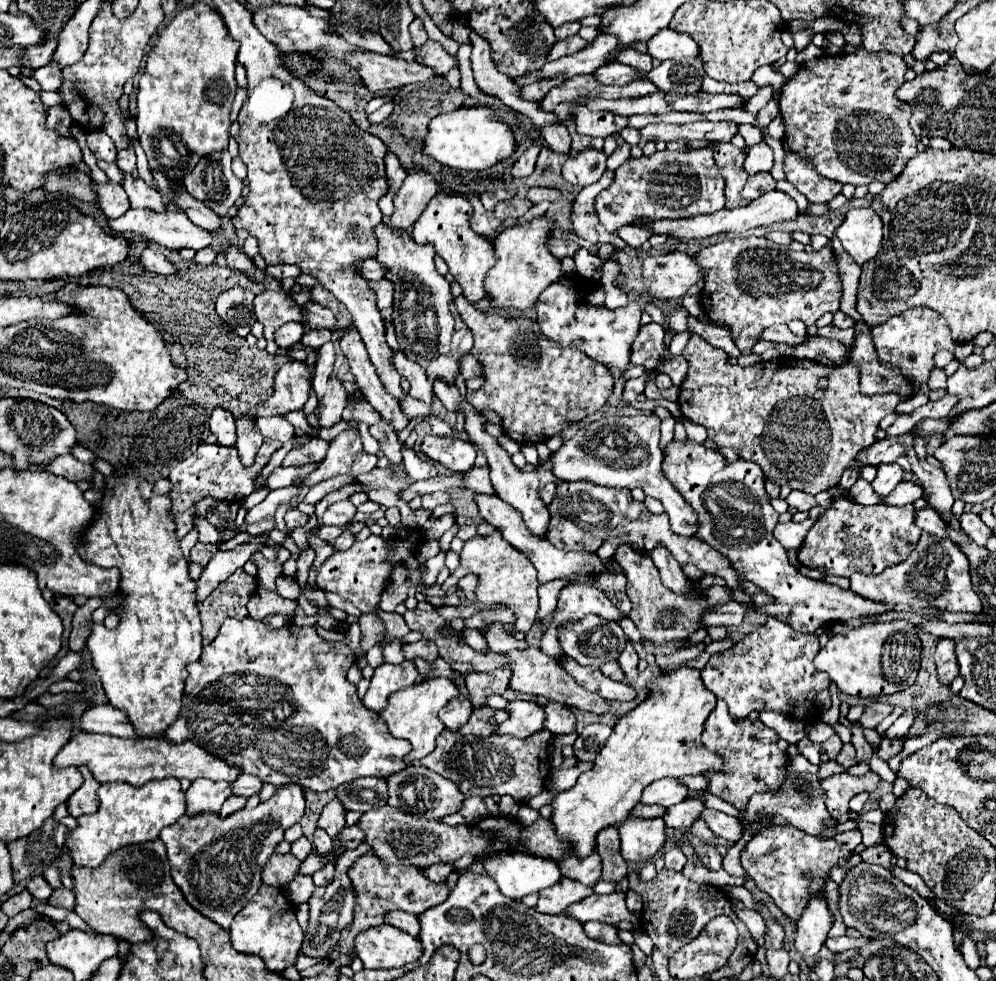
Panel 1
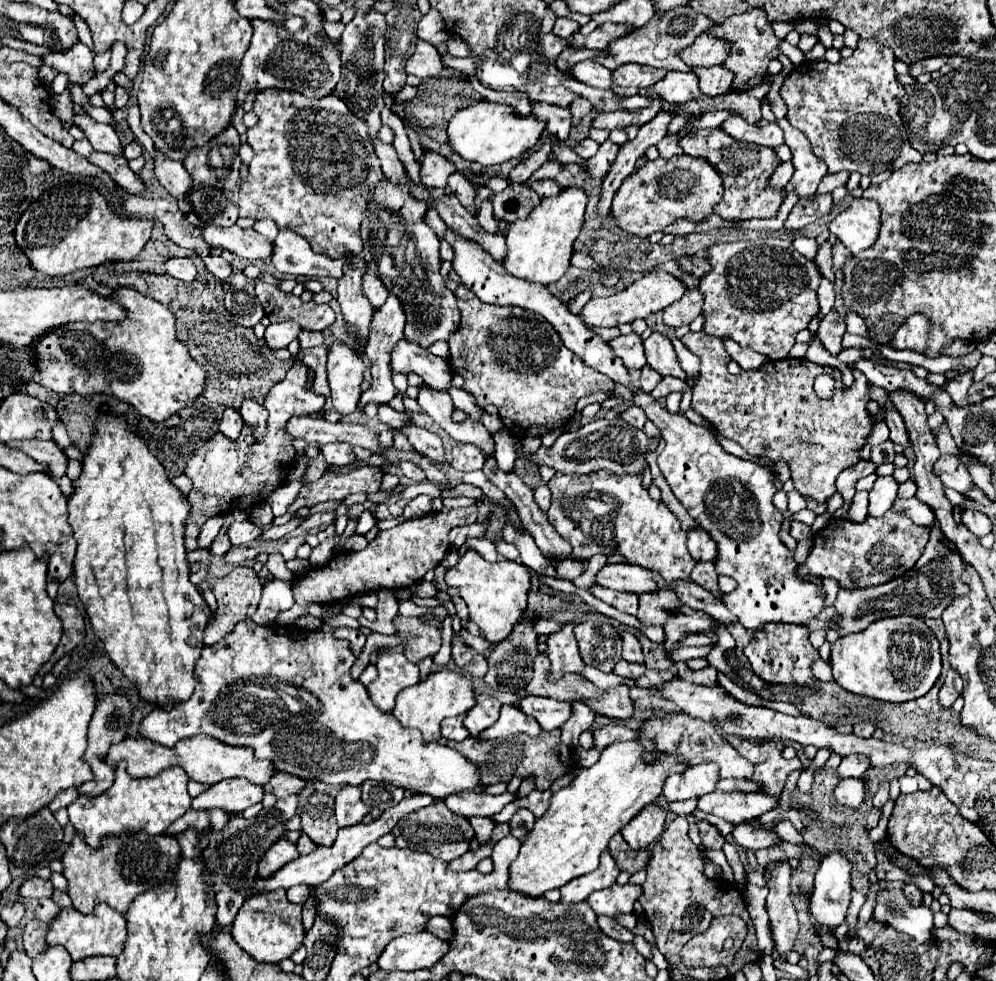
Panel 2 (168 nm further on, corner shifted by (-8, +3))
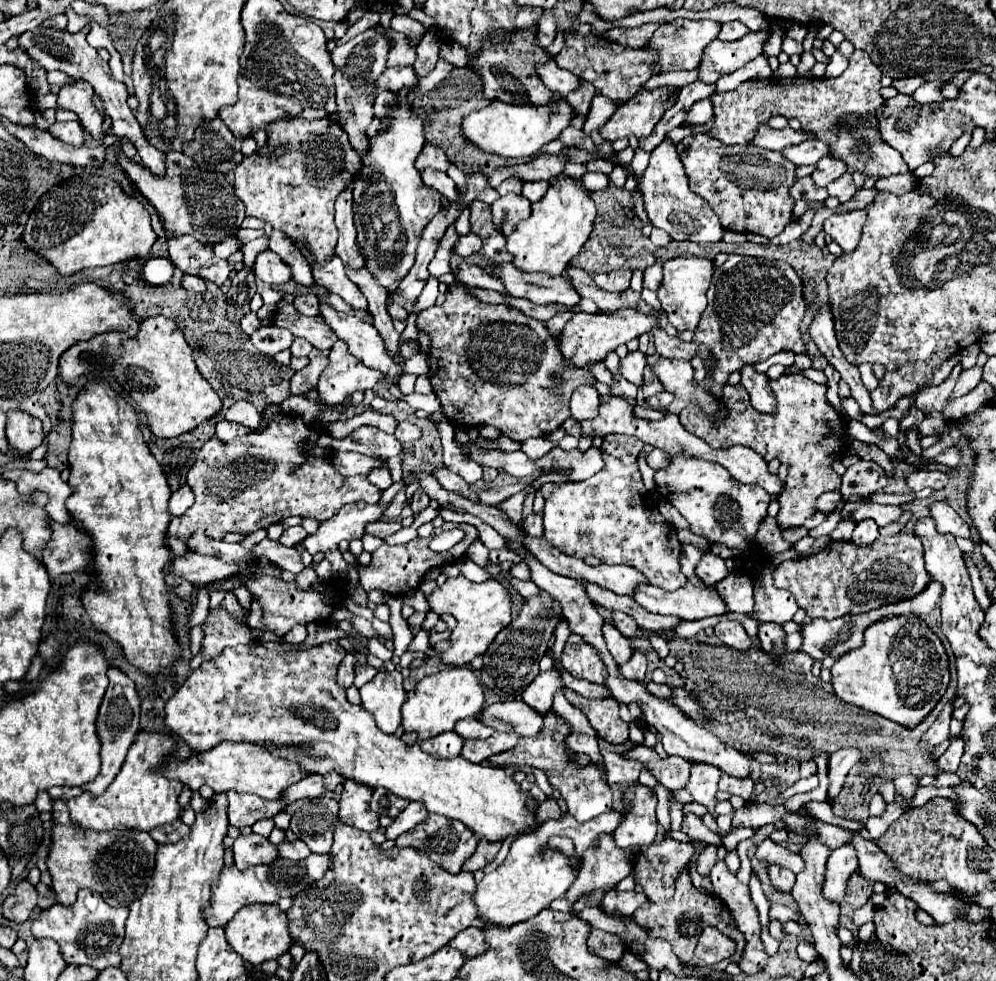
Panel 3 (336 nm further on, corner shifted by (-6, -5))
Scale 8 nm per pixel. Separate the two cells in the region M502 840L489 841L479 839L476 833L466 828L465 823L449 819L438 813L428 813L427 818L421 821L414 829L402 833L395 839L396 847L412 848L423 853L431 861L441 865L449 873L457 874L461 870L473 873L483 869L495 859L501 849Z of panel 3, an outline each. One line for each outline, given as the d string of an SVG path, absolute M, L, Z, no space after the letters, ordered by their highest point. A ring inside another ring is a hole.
M428 813L427 818L421 821L420 825L397 837L395 844L400 848L416 849L417 852L423 853L449 873L457 874L462 870L464 861L473 856L478 840L478 835L466 828L465 823L449 819L438 813Z
M479 839L477 848L473 852L473 856L464 861L462 870L473 873L479 869L483 869L495 859L495 855L499 853L501 849L502 840L489 841L486 839Z

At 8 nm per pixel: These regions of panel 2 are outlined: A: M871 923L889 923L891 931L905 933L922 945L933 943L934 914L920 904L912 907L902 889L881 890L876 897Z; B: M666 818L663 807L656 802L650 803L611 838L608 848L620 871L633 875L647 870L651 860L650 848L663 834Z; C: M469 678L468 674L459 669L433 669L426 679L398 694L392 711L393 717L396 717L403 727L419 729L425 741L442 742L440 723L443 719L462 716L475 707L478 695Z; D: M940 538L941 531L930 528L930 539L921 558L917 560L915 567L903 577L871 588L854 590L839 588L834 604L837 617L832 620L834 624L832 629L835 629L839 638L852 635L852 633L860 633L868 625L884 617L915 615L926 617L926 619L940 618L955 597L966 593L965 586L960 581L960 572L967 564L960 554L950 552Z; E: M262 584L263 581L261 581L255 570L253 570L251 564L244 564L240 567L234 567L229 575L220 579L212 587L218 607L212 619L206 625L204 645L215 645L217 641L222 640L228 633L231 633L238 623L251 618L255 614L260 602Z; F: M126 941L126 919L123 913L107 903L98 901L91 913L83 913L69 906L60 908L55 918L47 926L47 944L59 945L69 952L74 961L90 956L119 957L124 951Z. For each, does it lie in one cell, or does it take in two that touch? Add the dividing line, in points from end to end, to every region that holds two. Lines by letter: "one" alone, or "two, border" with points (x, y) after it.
A: one
B: two, border (620, 832), (622, 838), (632, 848), (649, 848)
C: one
D: one
E: one
F: one

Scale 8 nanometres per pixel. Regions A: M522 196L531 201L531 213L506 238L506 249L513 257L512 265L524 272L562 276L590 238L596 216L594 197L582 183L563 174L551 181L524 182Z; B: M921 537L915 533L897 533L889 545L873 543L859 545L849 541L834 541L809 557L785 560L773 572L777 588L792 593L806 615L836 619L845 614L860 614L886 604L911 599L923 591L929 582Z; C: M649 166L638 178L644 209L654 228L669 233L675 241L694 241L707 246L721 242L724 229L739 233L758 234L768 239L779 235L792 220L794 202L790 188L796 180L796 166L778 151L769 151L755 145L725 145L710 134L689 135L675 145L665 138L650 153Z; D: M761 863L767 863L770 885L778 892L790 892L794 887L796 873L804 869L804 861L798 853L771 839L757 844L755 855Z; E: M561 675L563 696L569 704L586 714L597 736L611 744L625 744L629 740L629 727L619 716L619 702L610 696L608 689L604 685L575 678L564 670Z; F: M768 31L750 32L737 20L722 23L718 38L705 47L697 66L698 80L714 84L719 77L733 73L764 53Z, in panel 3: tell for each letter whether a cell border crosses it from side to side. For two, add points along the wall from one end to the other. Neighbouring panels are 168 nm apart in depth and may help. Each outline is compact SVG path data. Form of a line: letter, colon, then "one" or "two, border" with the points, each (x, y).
A: two, border (550, 181), (547, 192), (531, 204)
B: one
C: two, border (677, 145), (677, 156), (685, 171), (688, 186), (704, 199), (724, 228)
D: two, border (769, 865), (773, 863), (779, 864), (795, 874)
E: two, border (564, 688), (569, 687), (588, 698), (610, 696)
F: two, border (750, 32), (736, 40), (725, 41), (717, 38)

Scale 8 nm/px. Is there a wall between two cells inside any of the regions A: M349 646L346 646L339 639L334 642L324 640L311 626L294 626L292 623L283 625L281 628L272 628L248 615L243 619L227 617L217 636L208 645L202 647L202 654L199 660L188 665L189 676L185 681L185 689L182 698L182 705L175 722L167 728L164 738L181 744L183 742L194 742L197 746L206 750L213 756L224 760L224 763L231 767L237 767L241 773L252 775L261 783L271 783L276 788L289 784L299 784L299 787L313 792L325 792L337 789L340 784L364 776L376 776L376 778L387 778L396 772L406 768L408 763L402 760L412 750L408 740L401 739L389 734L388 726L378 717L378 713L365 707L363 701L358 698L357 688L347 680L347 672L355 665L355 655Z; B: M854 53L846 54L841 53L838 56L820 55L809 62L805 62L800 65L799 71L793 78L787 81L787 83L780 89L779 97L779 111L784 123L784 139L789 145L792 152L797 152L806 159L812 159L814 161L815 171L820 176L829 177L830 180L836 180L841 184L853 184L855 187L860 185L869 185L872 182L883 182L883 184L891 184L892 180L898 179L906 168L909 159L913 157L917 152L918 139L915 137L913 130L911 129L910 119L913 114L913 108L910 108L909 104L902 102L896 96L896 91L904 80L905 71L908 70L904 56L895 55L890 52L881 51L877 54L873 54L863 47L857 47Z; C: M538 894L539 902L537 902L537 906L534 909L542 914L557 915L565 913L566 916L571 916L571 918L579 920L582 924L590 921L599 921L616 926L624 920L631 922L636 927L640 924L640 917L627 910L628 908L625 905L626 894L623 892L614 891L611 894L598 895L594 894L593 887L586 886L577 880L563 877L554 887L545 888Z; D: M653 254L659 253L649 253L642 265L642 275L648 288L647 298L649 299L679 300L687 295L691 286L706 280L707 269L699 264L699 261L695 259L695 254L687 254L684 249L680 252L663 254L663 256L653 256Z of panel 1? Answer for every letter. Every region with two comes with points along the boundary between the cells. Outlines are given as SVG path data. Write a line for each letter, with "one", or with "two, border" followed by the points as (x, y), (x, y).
A: one
B: one
C: two, border (593, 894), (591, 893), (587, 897), (573, 902), (565, 912)
D: one

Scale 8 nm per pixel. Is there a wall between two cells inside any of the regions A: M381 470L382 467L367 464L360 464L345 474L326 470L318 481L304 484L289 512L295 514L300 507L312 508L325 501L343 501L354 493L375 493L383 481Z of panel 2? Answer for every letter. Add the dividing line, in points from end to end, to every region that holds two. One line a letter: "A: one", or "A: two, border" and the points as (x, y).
A: one

